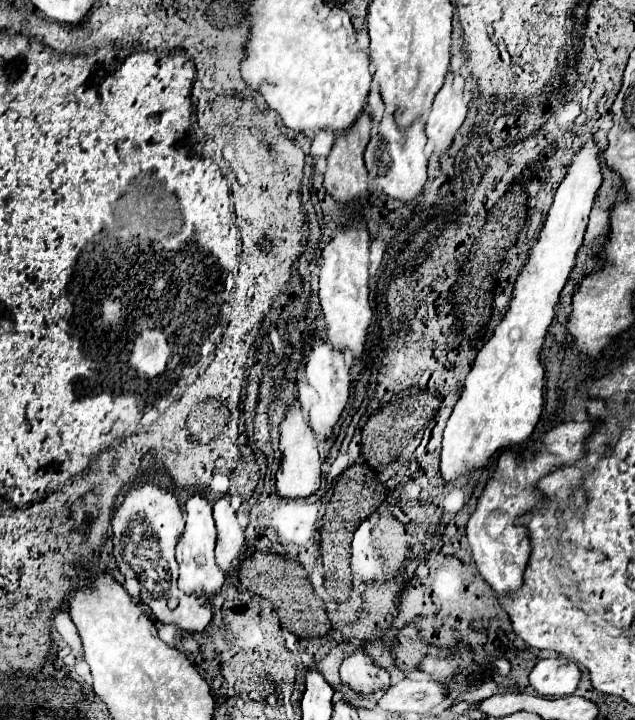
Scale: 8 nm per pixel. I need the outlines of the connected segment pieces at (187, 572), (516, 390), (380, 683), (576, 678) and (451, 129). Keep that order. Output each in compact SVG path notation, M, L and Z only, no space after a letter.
M192 496L186 502L186 530L178 540L176 558L180 564L180 580L178 584L184 590L190 590L196 596L212 598L224 584L224 572L214 562L216 548L216 526L212 518L212 506L202 496Z
M590 142L572 158L570 170L558 186L554 204L544 218L542 230L528 252L528 262L514 284L512 302L500 324L492 330L492 336L478 350L472 370L464 380L462 394L448 418L440 452L440 474L446 484L462 486L468 474L482 470L496 452L522 446L532 436L540 418L544 394L540 350L548 326L554 320L560 292L572 272L576 252L582 246L588 214L600 182L598 148Z
M348 652L340 666L342 684L346 684L356 696L370 698L388 690L388 672L374 666L370 656L364 652Z
M566 658L540 660L530 672L530 686L542 696L570 696L582 678L580 668Z
M450 72L446 84L434 98L432 112L426 122L426 136L432 154L448 154L450 146L454 144L454 136L466 118L466 110L468 108L464 104L464 82L456 82L454 74Z

